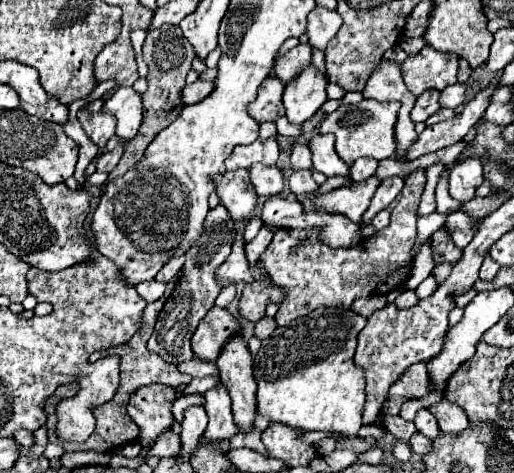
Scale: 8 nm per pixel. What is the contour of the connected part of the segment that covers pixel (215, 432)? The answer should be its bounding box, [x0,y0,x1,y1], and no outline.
[202,384,240,444]

